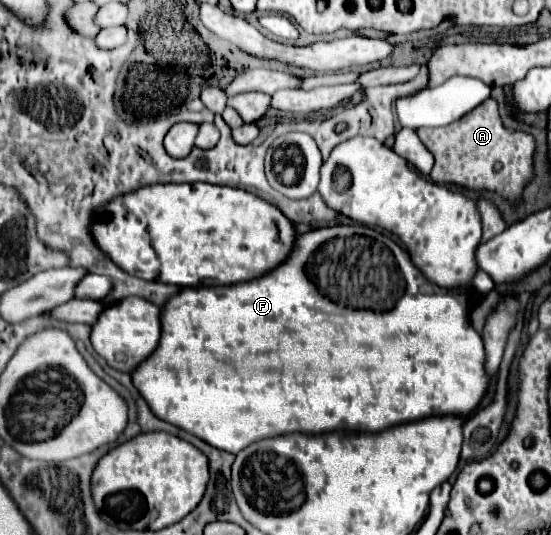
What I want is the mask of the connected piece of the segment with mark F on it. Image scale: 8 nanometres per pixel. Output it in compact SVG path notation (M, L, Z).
M362 224L352 226L328 226L316 228L302 236L296 236L294 248L288 258L276 266L274 270L230 286L212 286L212 288L182 288L172 294L160 312L162 336L156 350L140 362L132 372L132 382L140 396L148 402L150 410L164 422L170 422L206 444L238 454L244 446L260 438L272 438L288 432L304 432L304 434L320 434L332 430L364 430L378 432L408 420L436 416L436 414L470 414L486 394L486 378L484 378L484 342L482 336L470 326L468 310L466 310L466 292L446 290L432 282L428 282L420 270L412 264L406 250L402 250L392 238L382 236Z

